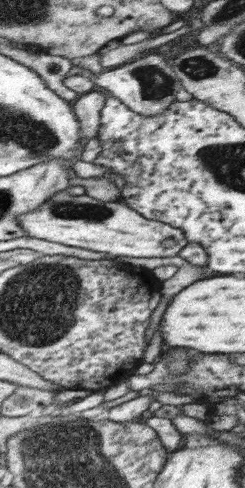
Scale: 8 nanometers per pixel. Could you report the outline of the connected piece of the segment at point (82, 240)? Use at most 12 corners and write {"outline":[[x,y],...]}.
{"outline":[[66,190],[17,218],[28,237],[172,257],[184,230]]}

